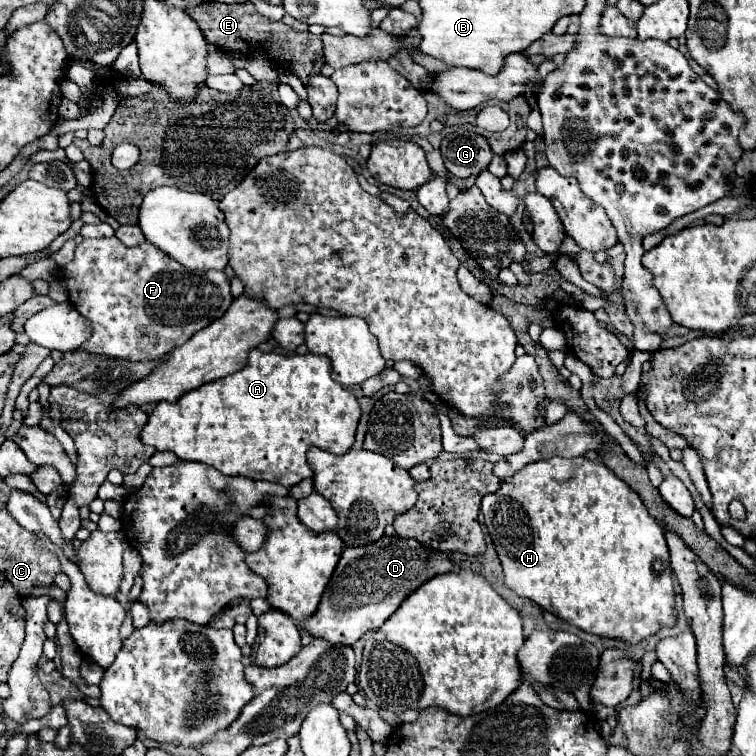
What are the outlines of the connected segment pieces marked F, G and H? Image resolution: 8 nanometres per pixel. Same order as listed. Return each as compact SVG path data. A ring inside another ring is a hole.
M116 237L82 239L74 259L58 267L58 279L64 283L74 309L92 325L92 335L84 341L82 349L128 361L162 359L174 347L186 343L194 333L222 317L232 303L230 281L224 271L190 271L148 241L136 247L124 247Z
M474 131L448 133L442 139L440 151L450 175L460 179L478 175L484 167L488 167L494 155L492 149L488 147L488 139Z
M552 457L548 461L542 459L540 463L530 463L528 467L516 471L516 475L504 479L498 491L484 495L482 515L484 515L484 525L494 541L500 563L504 567L506 585L520 597L532 599L542 609L558 615L560 619L568 621L570 625L578 629L584 629L588 633L596 633L602 637L626 639L630 643L638 643L644 637L654 635L660 627L674 625L676 621L674 619L674 585L672 585L672 569L670 569L670 555L668 555L668 547L664 539L664 529L656 519L652 519L652 515L648 515L648 509L644 507L640 495L636 495L636 491L632 491L622 479L616 479L616 475L612 475L612 471L608 471L604 463L592 463L586 457L578 457L578 463L562 459L562 457Z

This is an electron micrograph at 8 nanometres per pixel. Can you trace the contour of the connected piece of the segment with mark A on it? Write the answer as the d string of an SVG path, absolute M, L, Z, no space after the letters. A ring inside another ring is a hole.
M252 349L248 353L248 365L240 371L192 389L176 403L158 403L140 437L146 445L156 447L158 451L174 451L178 459L212 465L224 475L266 479L292 487L310 477L306 453L312 445L344 455L354 443L360 405L352 391L344 389L330 377L330 369L330 359L324 355L306 353L284 357Z

